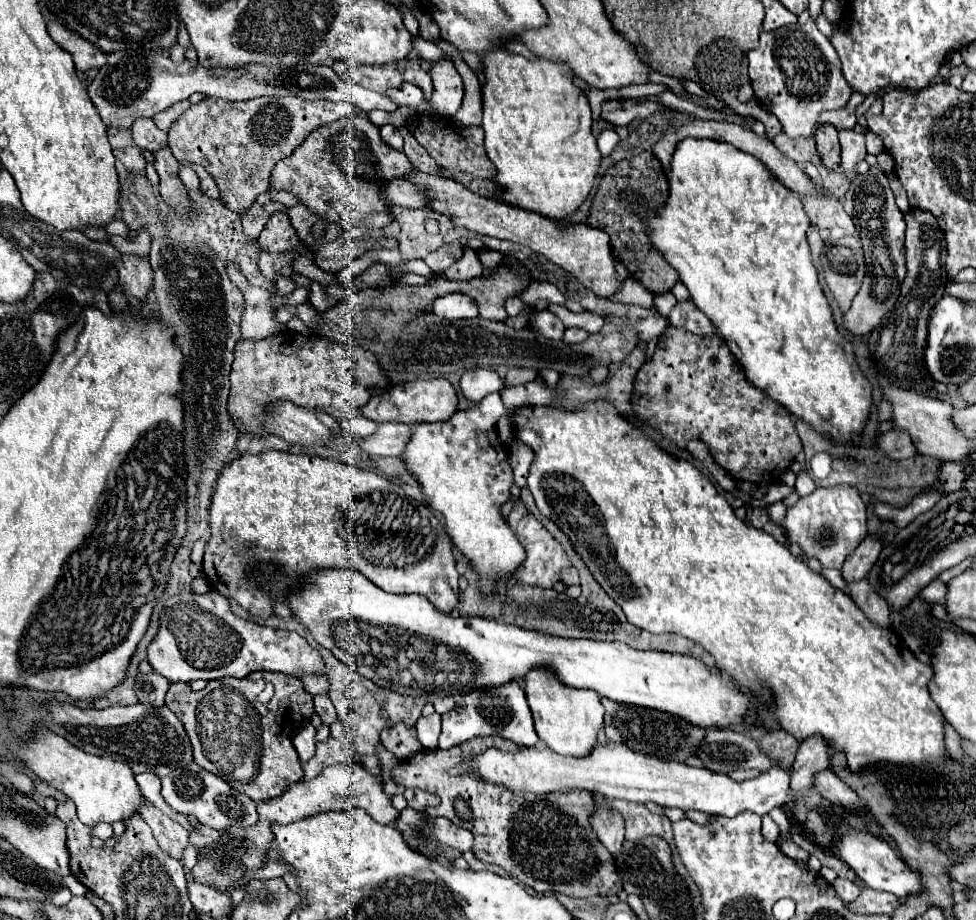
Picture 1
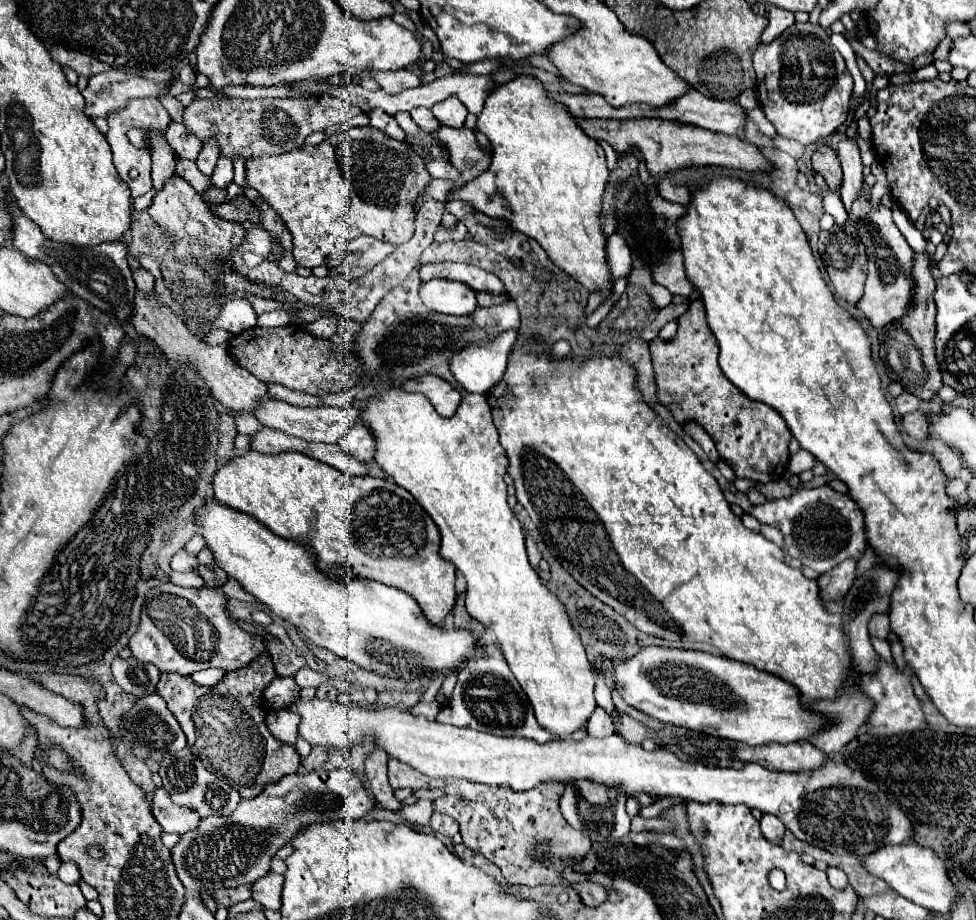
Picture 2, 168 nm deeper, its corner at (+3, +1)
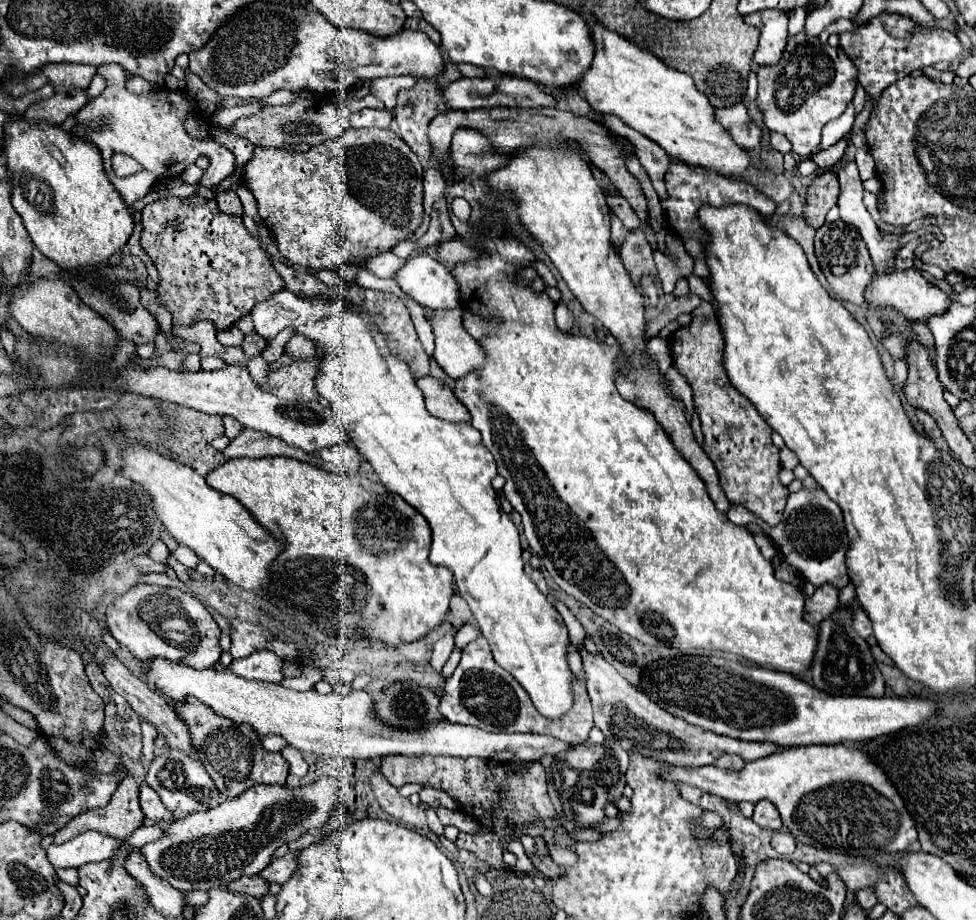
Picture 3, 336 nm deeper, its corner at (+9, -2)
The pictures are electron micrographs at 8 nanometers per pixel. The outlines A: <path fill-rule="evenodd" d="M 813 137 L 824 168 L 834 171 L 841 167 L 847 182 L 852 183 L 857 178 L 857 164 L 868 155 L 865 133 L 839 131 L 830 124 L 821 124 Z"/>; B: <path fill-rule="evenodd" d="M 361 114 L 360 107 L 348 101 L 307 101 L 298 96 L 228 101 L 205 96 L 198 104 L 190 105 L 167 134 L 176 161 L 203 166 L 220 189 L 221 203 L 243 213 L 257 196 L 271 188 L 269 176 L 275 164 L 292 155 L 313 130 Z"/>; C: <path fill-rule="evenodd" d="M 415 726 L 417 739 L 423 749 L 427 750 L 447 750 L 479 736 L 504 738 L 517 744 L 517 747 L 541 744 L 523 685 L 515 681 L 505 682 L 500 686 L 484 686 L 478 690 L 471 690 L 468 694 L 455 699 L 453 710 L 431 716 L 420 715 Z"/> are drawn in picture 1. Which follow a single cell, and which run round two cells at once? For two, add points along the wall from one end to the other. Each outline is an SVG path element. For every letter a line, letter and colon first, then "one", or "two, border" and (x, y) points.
A: two, border (839, 131), (839, 164), (841, 166)
B: one
C: two, border (441, 714), (440, 732), (437, 741), (438, 748)

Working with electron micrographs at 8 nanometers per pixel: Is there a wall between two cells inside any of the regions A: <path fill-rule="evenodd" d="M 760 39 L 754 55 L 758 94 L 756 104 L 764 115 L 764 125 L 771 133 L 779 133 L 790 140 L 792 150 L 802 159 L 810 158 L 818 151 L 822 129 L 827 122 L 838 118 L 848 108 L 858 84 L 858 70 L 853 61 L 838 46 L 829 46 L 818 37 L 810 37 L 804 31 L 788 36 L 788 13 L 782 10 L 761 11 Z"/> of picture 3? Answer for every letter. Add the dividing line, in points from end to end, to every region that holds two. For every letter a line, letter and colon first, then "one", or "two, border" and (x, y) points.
A: two, border (789, 37), (785, 41), (785, 47), (775, 64), (771, 66), (760, 65), (756, 68)

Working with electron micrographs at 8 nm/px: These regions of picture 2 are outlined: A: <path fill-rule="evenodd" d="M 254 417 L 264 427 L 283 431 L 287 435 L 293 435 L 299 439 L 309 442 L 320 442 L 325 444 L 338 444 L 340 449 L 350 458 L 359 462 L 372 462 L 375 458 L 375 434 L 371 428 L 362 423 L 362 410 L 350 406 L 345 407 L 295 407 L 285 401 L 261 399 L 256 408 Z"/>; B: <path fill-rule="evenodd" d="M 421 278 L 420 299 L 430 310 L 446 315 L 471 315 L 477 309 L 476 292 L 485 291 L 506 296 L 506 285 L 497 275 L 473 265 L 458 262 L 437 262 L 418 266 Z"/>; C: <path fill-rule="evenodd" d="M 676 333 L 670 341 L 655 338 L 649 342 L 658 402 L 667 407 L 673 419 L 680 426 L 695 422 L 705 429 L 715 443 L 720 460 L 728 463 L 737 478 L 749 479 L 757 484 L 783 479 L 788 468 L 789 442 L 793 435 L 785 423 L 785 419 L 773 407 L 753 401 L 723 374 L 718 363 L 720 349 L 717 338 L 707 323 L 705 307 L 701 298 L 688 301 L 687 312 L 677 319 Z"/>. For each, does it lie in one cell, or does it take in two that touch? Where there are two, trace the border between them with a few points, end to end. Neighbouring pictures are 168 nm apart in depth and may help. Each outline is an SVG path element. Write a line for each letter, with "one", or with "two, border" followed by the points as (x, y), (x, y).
A: two, border (361, 420), (357, 420), (338, 443)
B: two, border (422, 282), (433, 277), (449, 278), (464, 282), (475, 292)
C: one

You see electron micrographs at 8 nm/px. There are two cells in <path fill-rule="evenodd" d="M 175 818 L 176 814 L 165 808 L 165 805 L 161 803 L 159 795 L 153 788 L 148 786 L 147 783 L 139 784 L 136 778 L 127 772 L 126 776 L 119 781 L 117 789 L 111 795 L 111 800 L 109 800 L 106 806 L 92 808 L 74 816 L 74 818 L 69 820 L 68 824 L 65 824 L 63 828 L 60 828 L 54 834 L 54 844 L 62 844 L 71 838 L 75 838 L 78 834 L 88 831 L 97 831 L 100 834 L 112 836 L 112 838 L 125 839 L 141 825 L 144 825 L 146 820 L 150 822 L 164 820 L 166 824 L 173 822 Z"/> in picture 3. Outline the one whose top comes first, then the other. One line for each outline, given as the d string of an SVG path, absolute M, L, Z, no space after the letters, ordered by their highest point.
M126 773L126 776L118 783L118 787L114 794L111 795L111 800L106 806L92 808L81 812L81 814L74 816L69 820L68 824L65 824L63 828L60 828L57 833L54 834L54 844L62 844L69 841L71 838L75 838L78 834L83 832L97 831L100 834L106 834L106 836L112 836L112 838L125 839L136 831L141 825L144 825L146 816L143 815L141 805L139 803L139 783L136 781L130 773Z
M140 783L139 785L139 803L146 819L150 822L164 820L165 824L173 822L176 814L165 808L157 792L148 786L147 783Z

